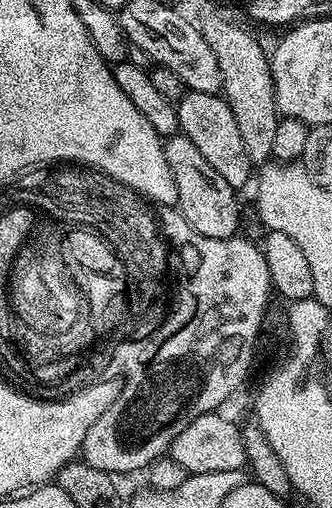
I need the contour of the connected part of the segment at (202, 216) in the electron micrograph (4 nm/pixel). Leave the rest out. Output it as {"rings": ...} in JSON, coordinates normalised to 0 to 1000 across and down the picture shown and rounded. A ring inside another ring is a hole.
{"rings":[[[527,262],[515,272],[491,274],[500,323],[512,323],[512,346],[524,346],[524,362],[536,370],[530,406],[542,423],[596,457],[623,469],[714,467],[723,445],[723,398],[714,376],[699,372],[642,327],[608,309],[608,299],[569,272],[548,262]]]}

